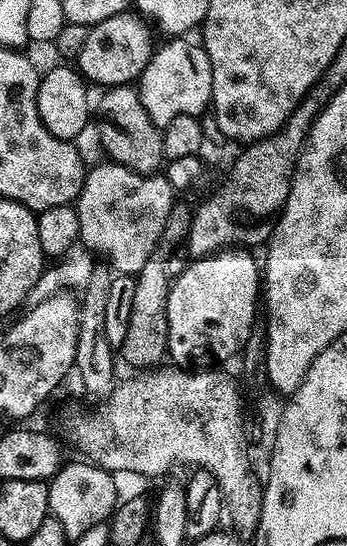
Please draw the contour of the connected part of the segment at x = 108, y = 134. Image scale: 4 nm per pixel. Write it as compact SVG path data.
M134 86L108 87L97 99L97 119L99 115L99 139L107 150L106 158L120 163L139 175L154 175L164 166L163 133L161 128L145 113L141 97Z

